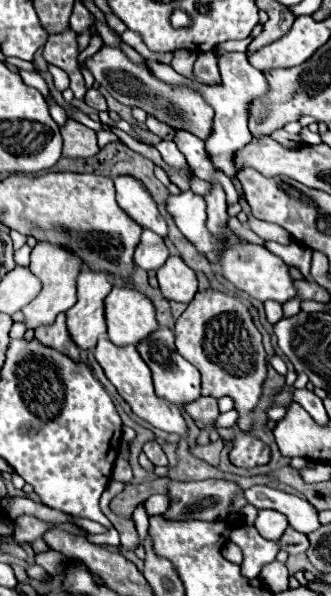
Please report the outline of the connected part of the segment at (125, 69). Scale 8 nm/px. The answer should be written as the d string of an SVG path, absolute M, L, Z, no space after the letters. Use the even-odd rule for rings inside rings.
M106 46L86 64L92 70L96 82L102 88L106 88L120 104L128 108L142 108L146 114L154 116L166 126L174 130L186 130L198 136L200 140L206 140L206 136L210 136L214 110L210 108L210 104L206 104L202 94L198 94L192 86L172 86L158 80L144 64L134 64L120 48Z

